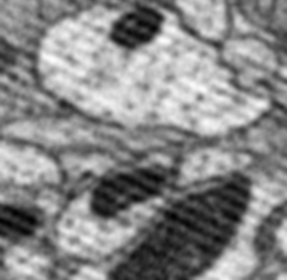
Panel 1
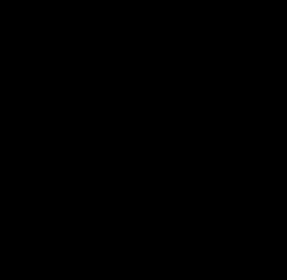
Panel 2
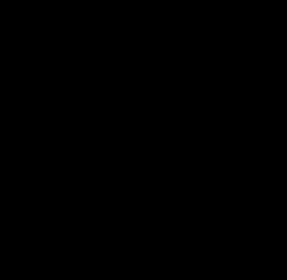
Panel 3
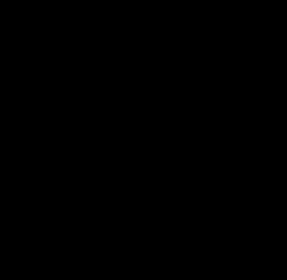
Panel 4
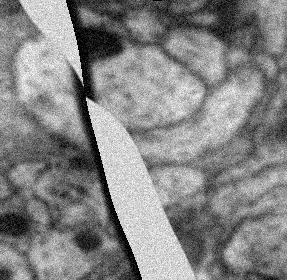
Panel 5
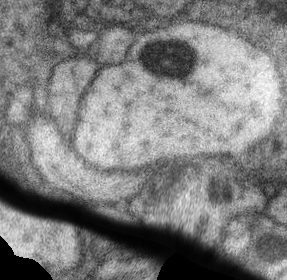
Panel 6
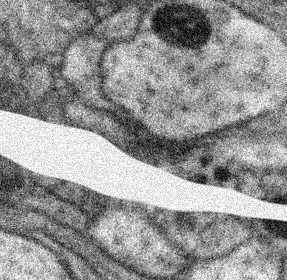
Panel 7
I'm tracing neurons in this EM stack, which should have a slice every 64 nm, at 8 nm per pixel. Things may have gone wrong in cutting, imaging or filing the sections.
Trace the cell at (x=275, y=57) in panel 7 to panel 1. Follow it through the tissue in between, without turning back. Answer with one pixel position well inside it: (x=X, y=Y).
(x=134, y=65)

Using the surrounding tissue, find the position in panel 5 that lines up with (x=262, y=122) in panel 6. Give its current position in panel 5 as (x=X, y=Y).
(x=27, y=104)

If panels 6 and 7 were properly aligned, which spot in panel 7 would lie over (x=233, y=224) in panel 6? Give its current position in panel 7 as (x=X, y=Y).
(x=248, y=178)

